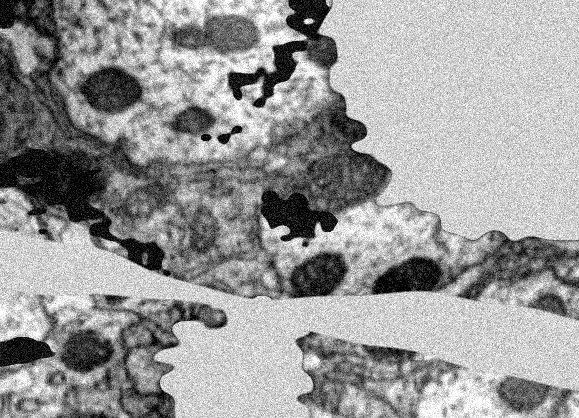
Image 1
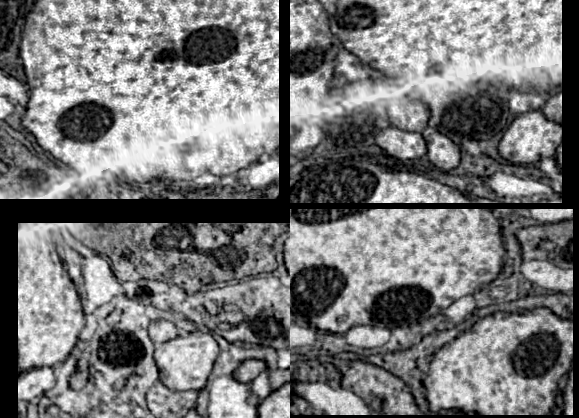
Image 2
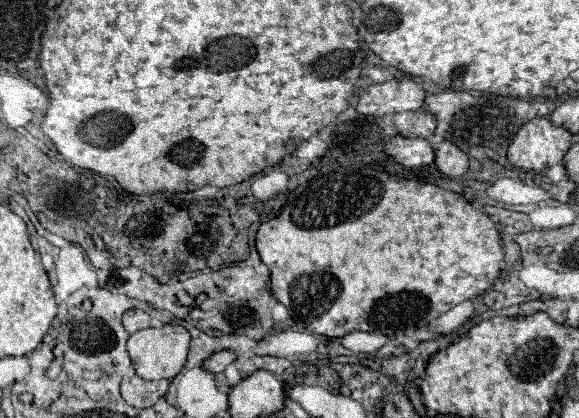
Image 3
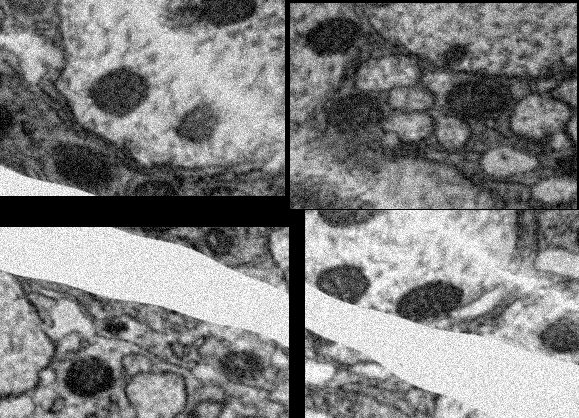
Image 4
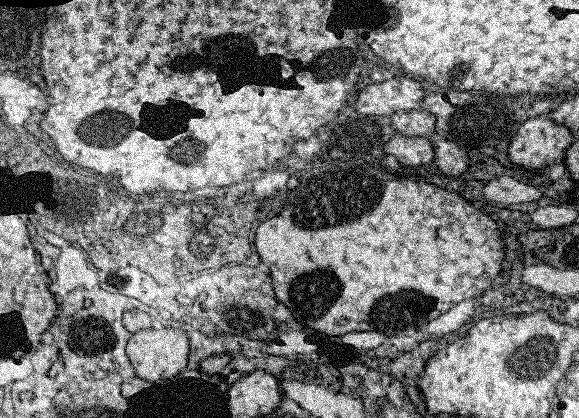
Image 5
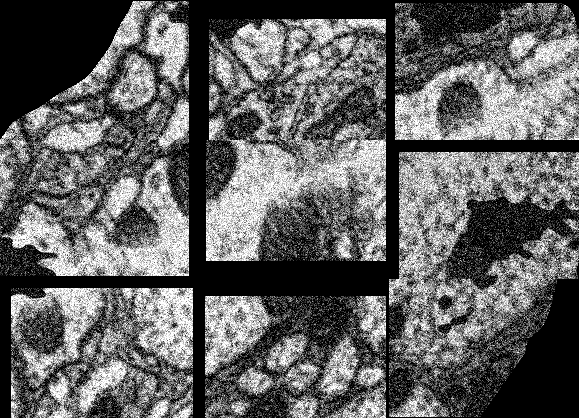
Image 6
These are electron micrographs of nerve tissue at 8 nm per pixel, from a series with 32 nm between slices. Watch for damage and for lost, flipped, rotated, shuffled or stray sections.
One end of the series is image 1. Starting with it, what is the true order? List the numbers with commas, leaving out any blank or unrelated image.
1, 4, 5, 3, 2, 6

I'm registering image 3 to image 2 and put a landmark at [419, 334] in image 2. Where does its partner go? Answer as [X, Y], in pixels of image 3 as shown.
[416, 340]

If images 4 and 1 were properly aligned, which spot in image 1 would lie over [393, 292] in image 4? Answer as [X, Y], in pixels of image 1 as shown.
[371, 275]

